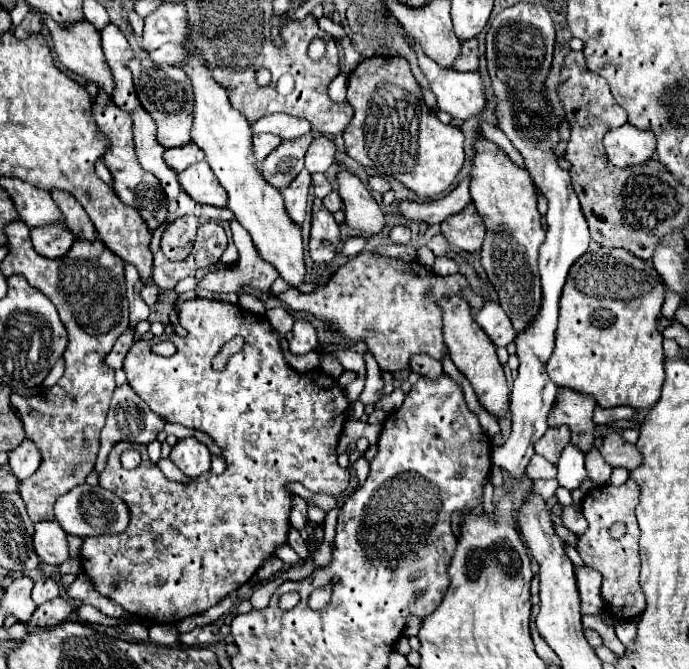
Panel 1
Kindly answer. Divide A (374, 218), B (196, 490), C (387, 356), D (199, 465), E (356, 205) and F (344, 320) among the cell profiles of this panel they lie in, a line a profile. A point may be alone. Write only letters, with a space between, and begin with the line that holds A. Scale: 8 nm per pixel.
A E
B
C F
D

